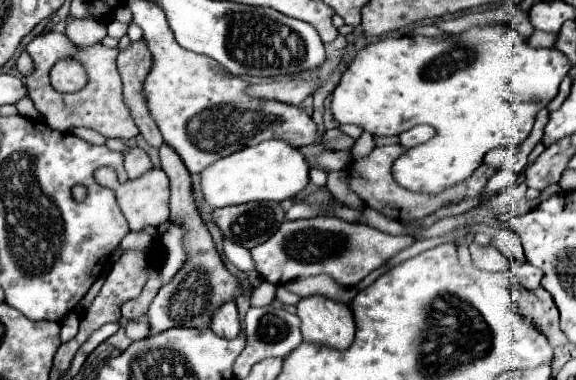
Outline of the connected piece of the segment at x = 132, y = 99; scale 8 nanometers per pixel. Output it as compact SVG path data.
M136 41L136 43L130 43L130 47L126 51L120 51L118 71L120 71L122 83L124 83L124 103L128 105L132 119L140 129L140 135L152 147L158 149L164 143L162 133L150 119L144 95L142 95L142 83L150 71L150 61L152 61L150 51L146 49L144 41Z

